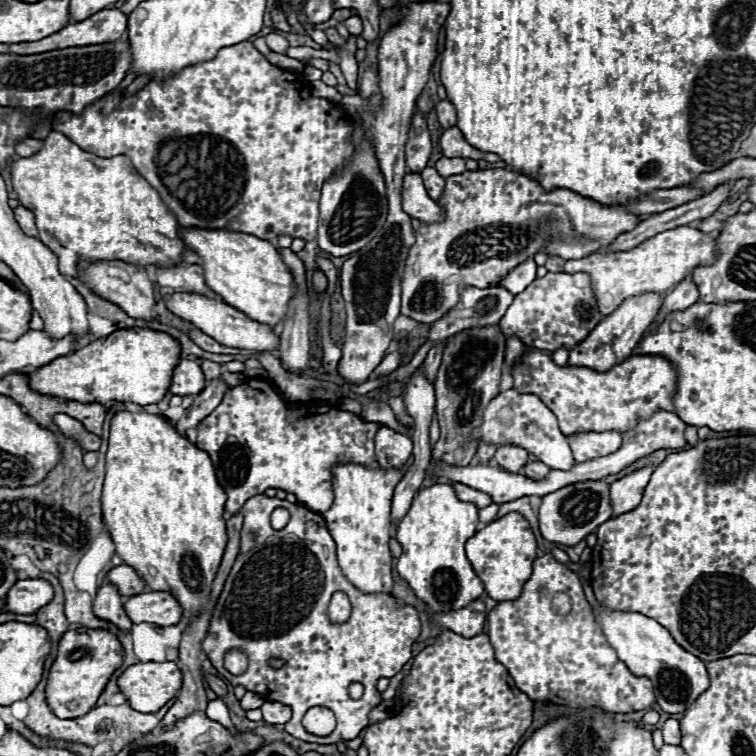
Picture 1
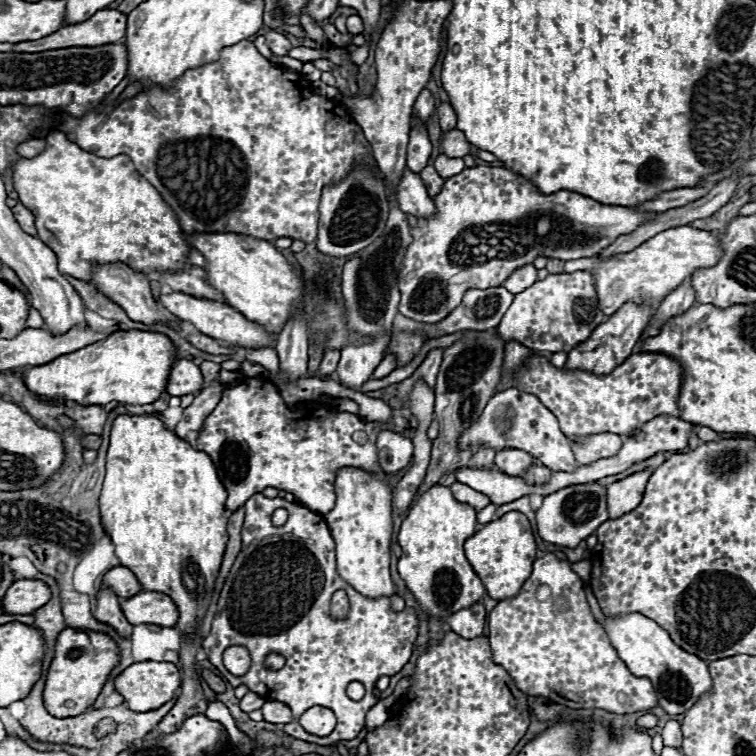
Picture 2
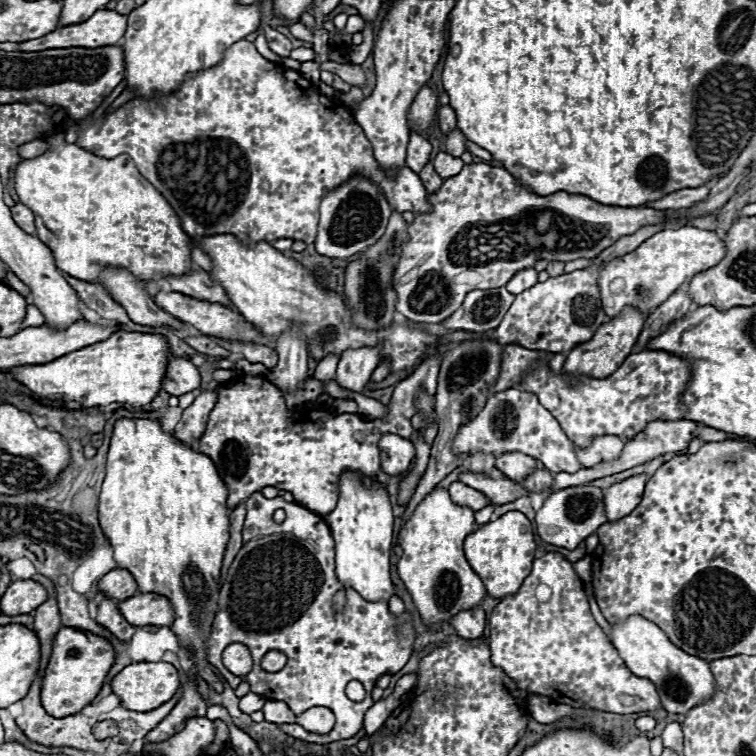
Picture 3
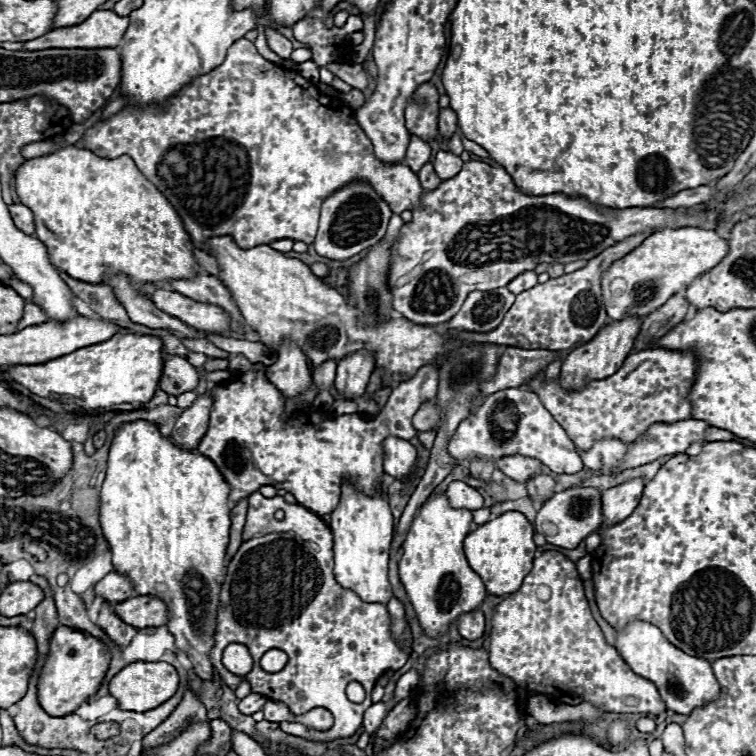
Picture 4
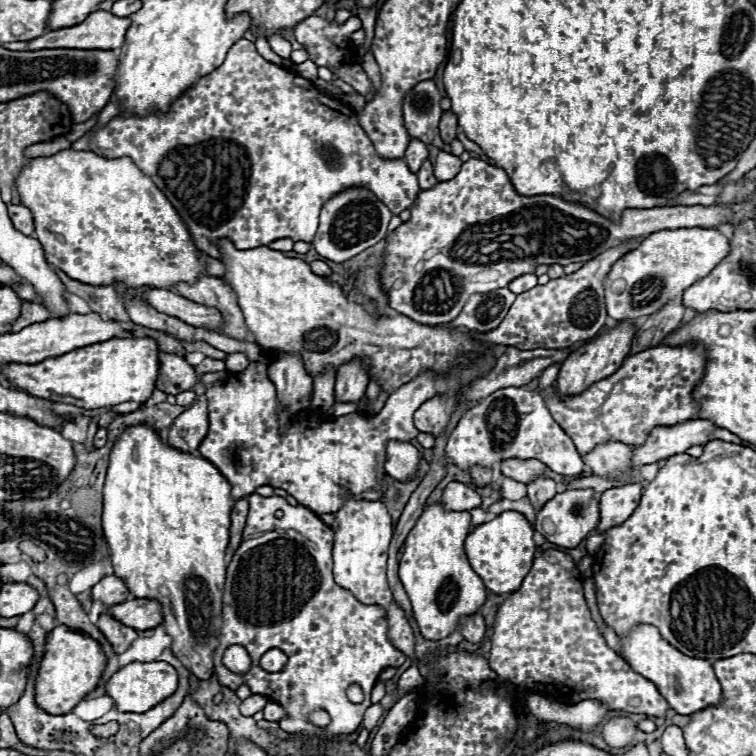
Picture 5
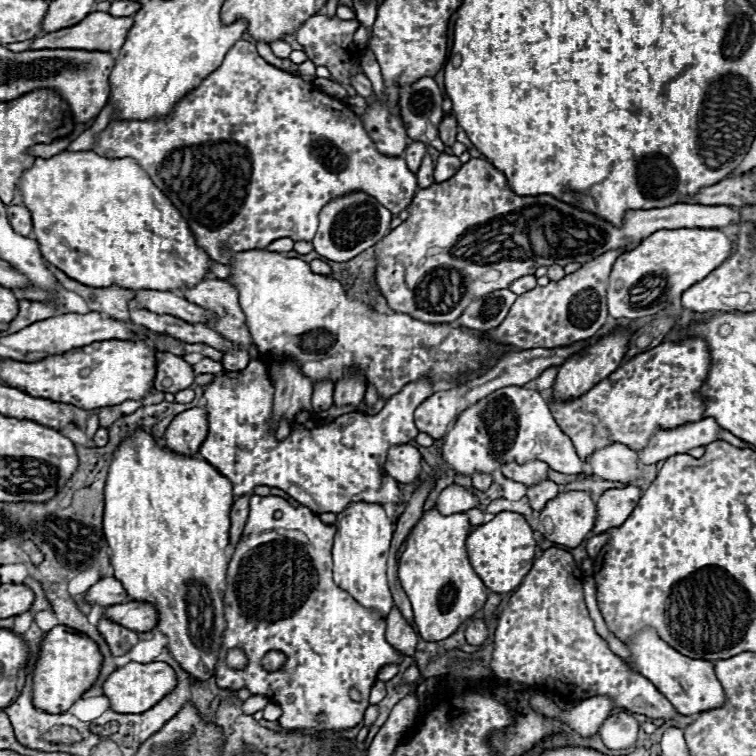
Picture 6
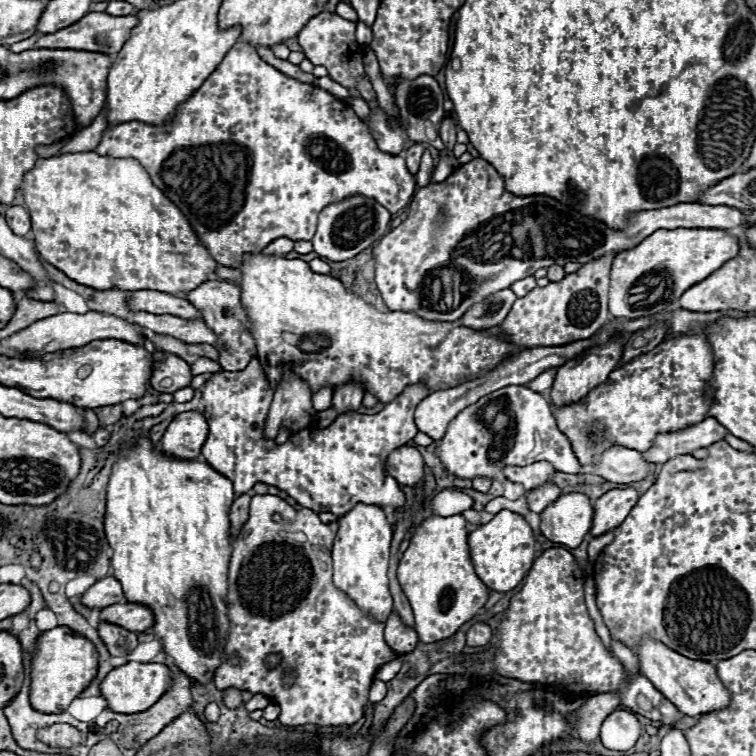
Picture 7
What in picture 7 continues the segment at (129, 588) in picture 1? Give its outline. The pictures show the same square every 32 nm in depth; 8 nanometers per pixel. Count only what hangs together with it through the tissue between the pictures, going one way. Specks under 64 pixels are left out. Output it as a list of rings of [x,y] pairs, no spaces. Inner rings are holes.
[[[112,576],[98,580],[82,594],[82,604],[86,604],[88,608],[106,608],[118,602],[126,602],[126,598],[120,582]]]

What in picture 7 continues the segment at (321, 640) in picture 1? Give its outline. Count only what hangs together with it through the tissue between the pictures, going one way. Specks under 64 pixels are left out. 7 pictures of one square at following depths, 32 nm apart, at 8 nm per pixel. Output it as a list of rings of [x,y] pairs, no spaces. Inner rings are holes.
[[[272,494],[254,496],[250,502],[250,518],[242,526],[228,572],[228,594],[226,608],[230,630],[224,646],[224,654],[230,656],[234,650],[240,654],[242,664],[230,666],[226,660],[218,666],[214,682],[218,690],[240,688],[252,694],[266,694],[274,704],[282,708],[280,722],[284,726],[352,726],[356,724],[368,704],[368,692],[374,682],[378,668],[386,662],[396,660],[396,654],[384,640],[384,622],[376,622],[364,614],[342,590],[336,590],[332,582],[333,564],[331,550],[338,531],[338,522],[320,522],[318,514],[308,508],[292,508],[286,500]],[[280,512],[282,520],[274,522],[272,514]],[[268,654],[282,654],[282,664],[274,670],[264,666]],[[286,670],[294,670],[294,684],[286,688]]]

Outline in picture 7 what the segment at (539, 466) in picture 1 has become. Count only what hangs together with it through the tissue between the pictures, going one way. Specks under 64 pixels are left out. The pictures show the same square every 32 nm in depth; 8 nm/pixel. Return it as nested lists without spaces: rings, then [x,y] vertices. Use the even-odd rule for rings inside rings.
[[[548,484],[548,486],[538,486],[536,490],[528,490],[526,498],[528,498],[528,506],[532,512],[542,512],[548,504],[552,504],[556,498],[560,496],[560,488],[556,484]]]

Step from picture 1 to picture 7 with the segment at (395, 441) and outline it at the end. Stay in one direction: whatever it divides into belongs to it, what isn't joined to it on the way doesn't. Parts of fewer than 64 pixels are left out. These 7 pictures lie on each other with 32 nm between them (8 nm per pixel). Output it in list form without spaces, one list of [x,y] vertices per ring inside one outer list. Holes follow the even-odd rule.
[[[400,446],[392,450],[388,456],[388,474],[394,476],[404,486],[422,486],[422,474],[424,474],[424,460],[422,454],[412,446]]]

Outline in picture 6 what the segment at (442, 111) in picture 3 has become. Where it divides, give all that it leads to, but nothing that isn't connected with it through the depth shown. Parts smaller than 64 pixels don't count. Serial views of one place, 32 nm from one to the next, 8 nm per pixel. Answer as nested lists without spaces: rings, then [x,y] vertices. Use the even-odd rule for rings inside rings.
[[[448,112],[448,114],[444,114],[444,118],[440,122],[440,138],[446,146],[452,146],[456,142],[456,134],[458,134],[456,116],[452,112]]]

